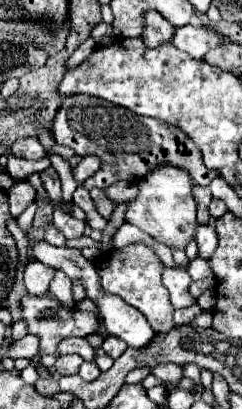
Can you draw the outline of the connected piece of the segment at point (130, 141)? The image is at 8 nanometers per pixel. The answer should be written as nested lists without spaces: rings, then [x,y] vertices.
[[[122,106],[114,108],[60,108],[54,126],[52,126],[54,140],[62,146],[70,146],[78,156],[98,156],[102,160],[100,170],[90,176],[84,182],[84,188],[108,188],[114,182],[120,180],[138,180],[142,174],[148,174],[154,166],[160,166],[162,162],[184,168],[194,184],[208,186],[214,174],[214,170],[206,170],[202,166],[202,156],[198,154],[198,148],[182,130],[176,126],[170,126],[156,118],[138,116],[130,110],[122,110]]]

